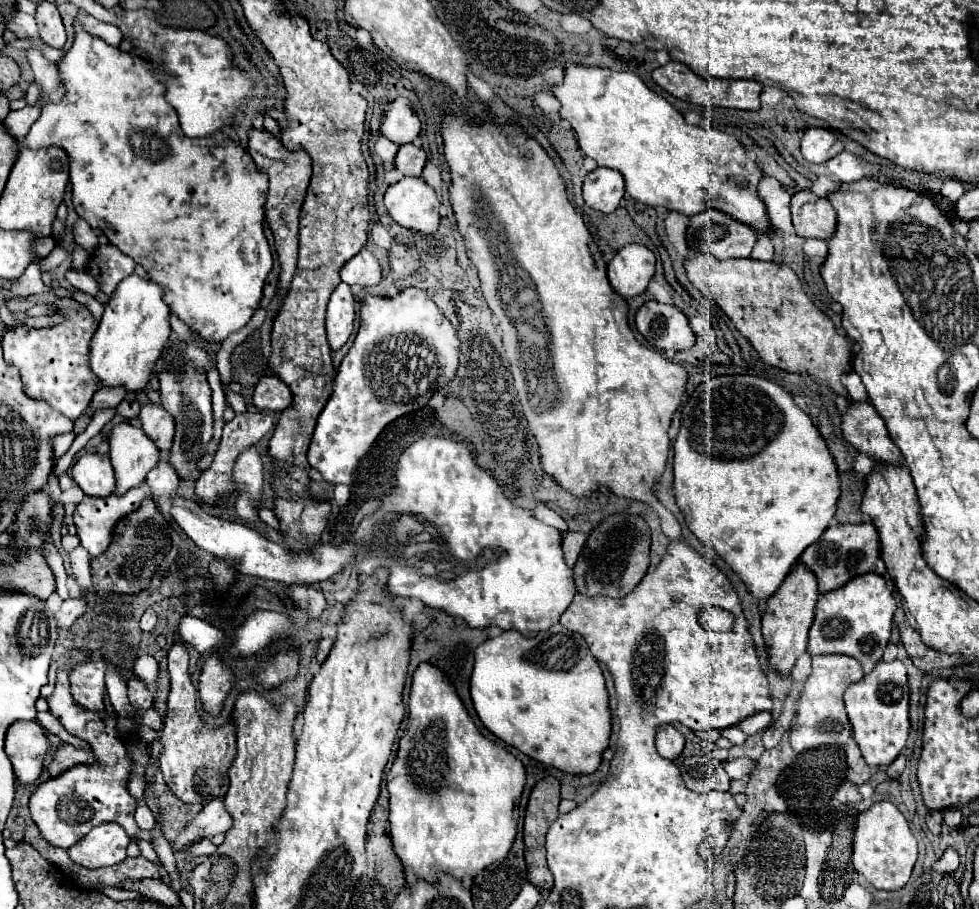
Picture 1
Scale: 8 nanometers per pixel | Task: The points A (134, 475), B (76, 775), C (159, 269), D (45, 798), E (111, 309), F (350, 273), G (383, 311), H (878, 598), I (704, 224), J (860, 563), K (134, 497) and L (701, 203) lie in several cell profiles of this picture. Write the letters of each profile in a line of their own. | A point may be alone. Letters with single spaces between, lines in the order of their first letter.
A
B D
C
E
F
G
H
I
J
K
L

